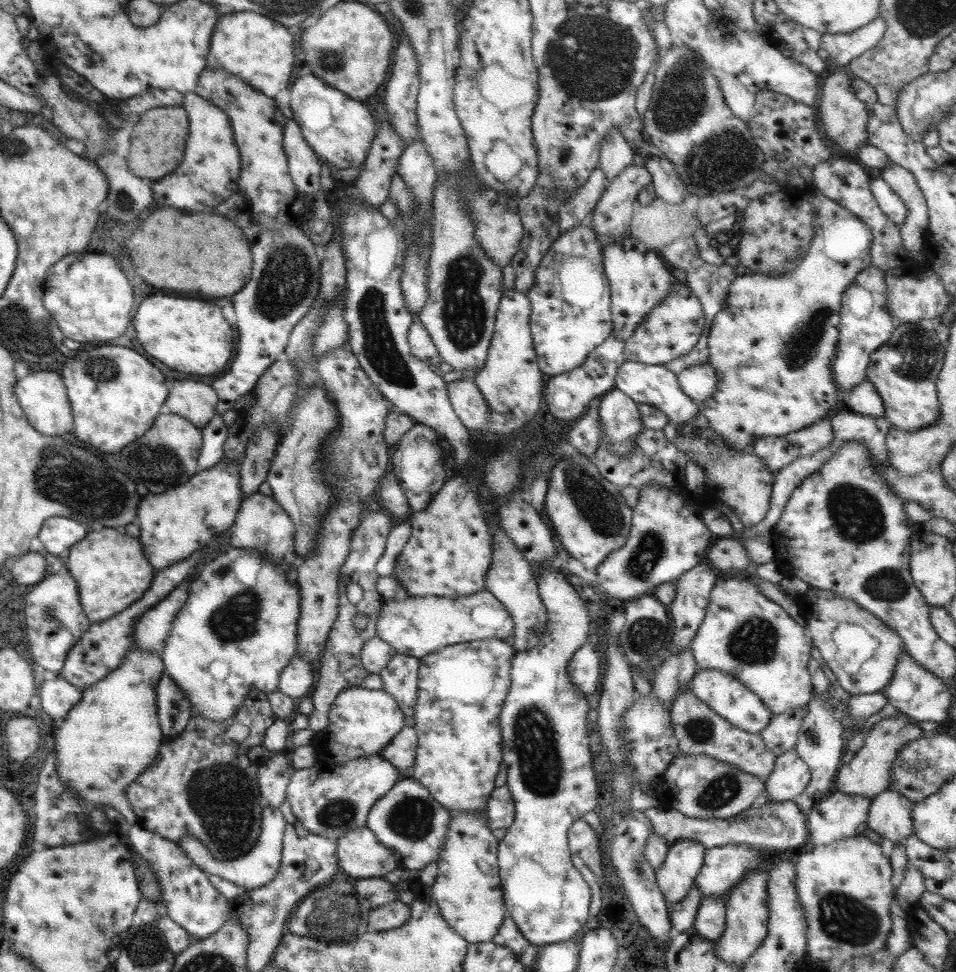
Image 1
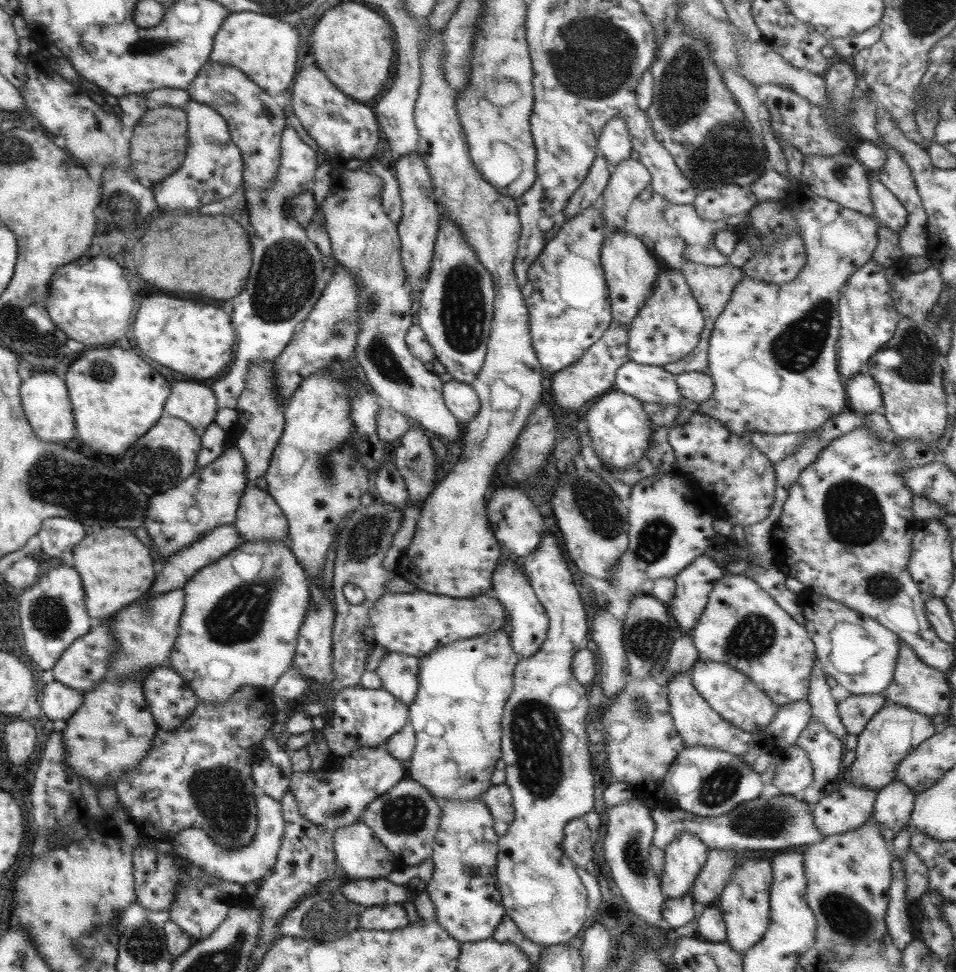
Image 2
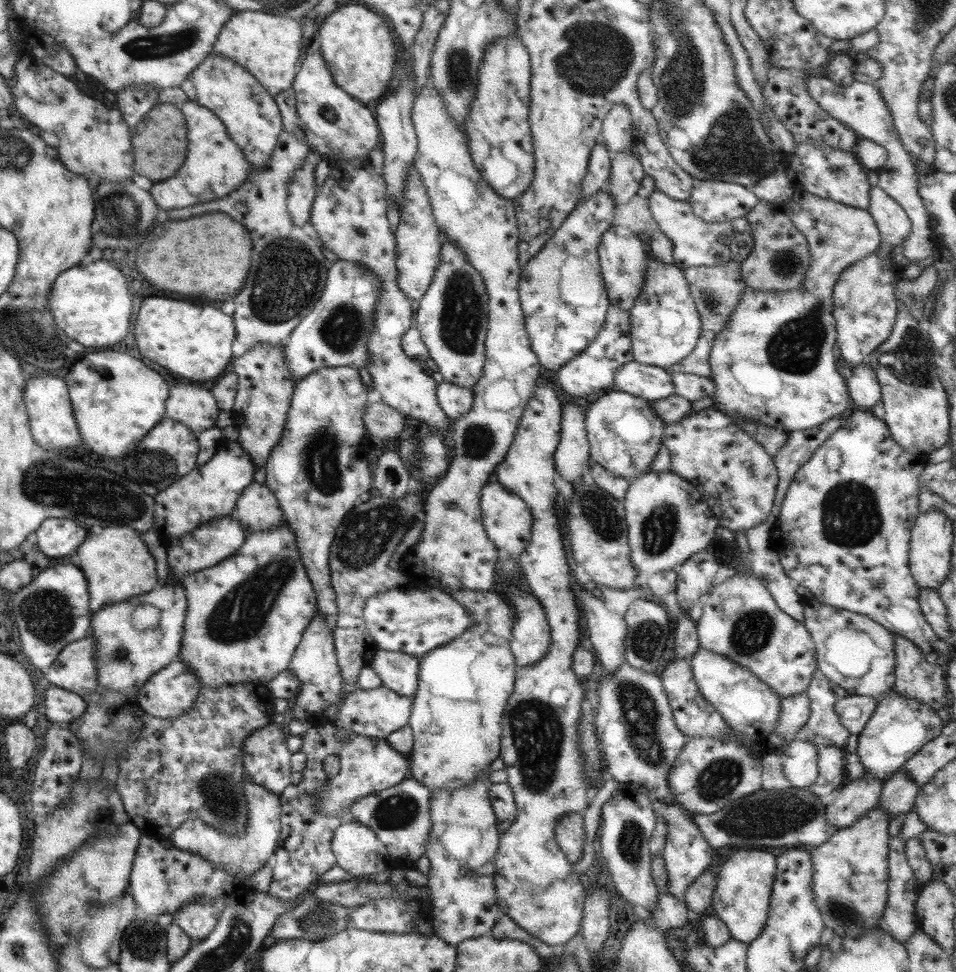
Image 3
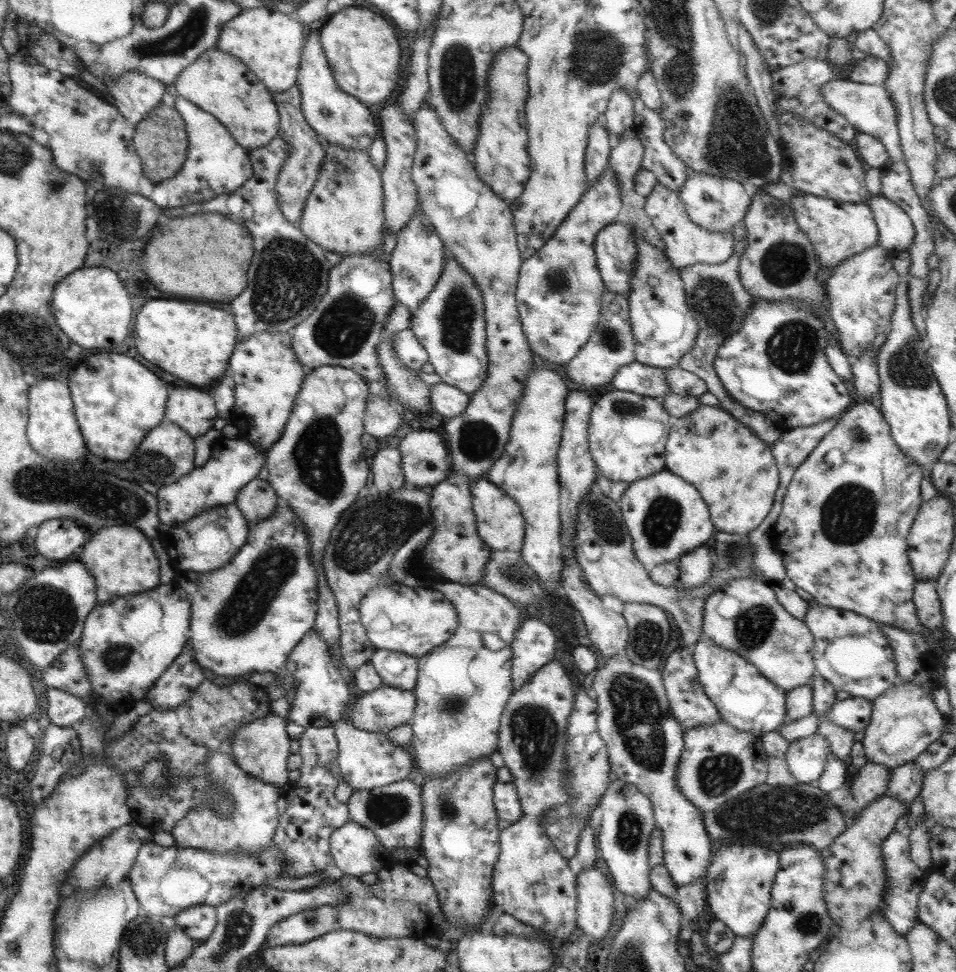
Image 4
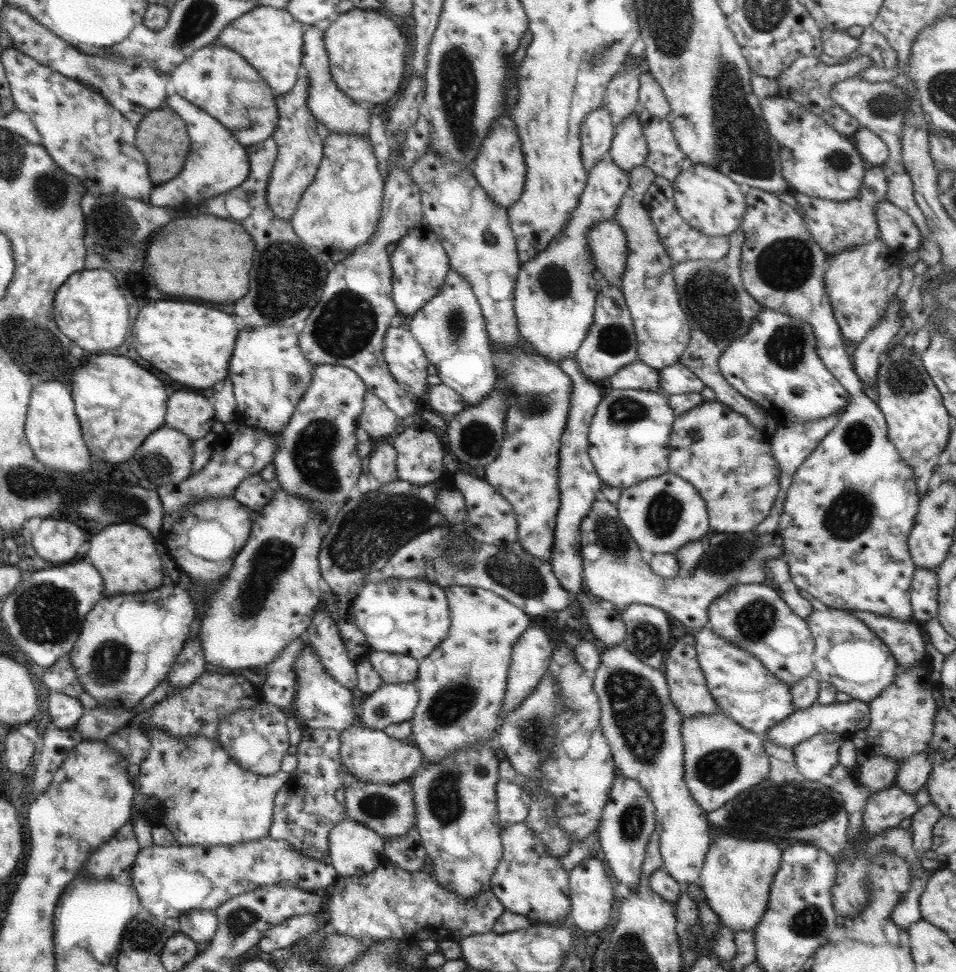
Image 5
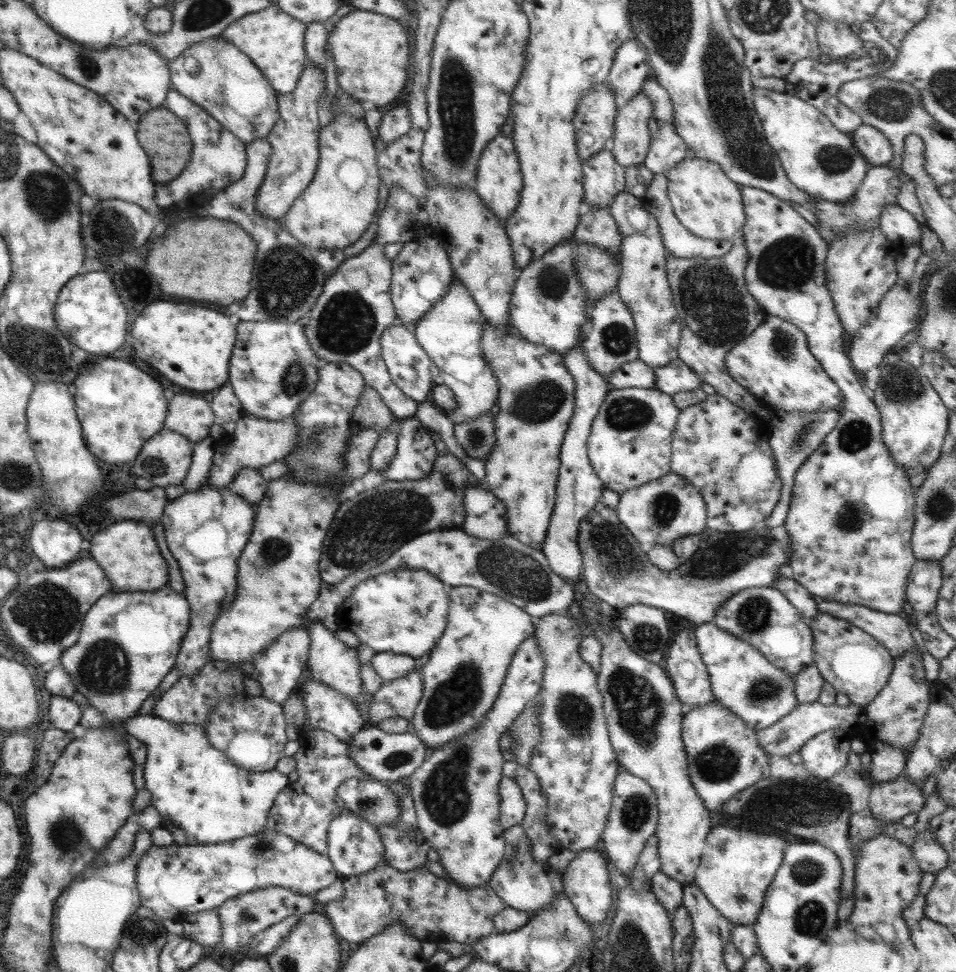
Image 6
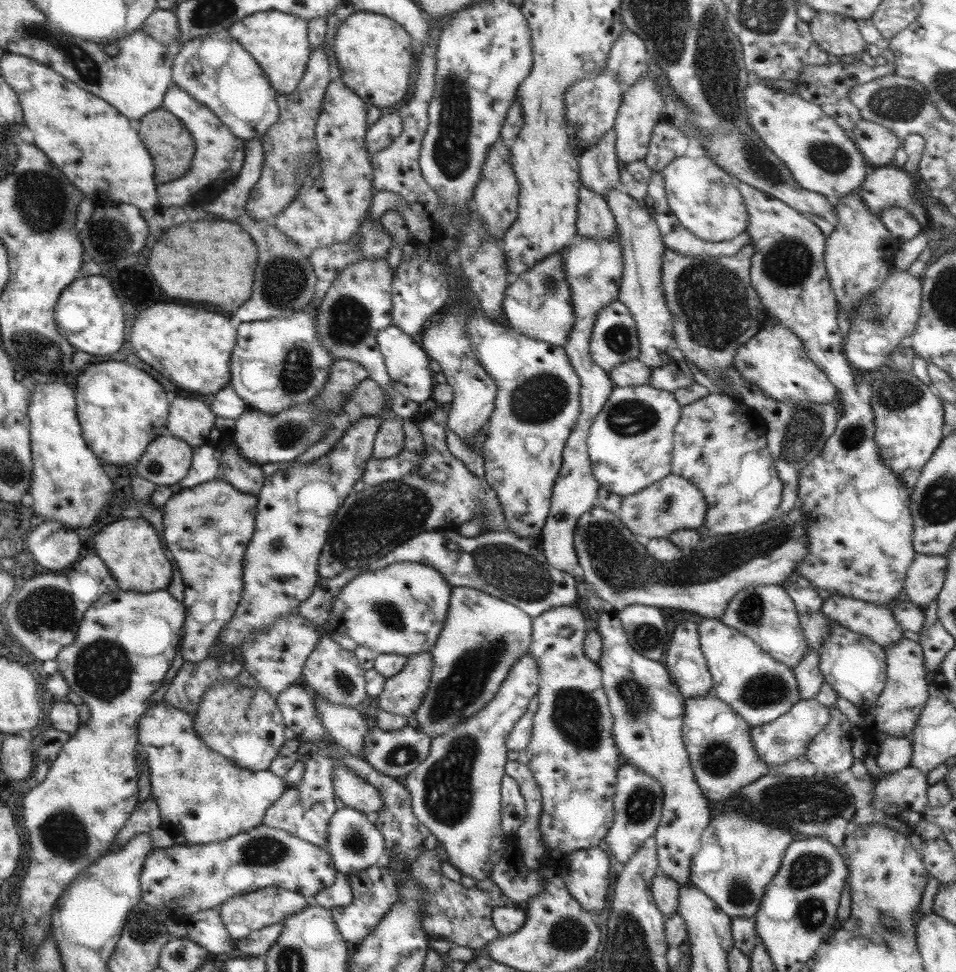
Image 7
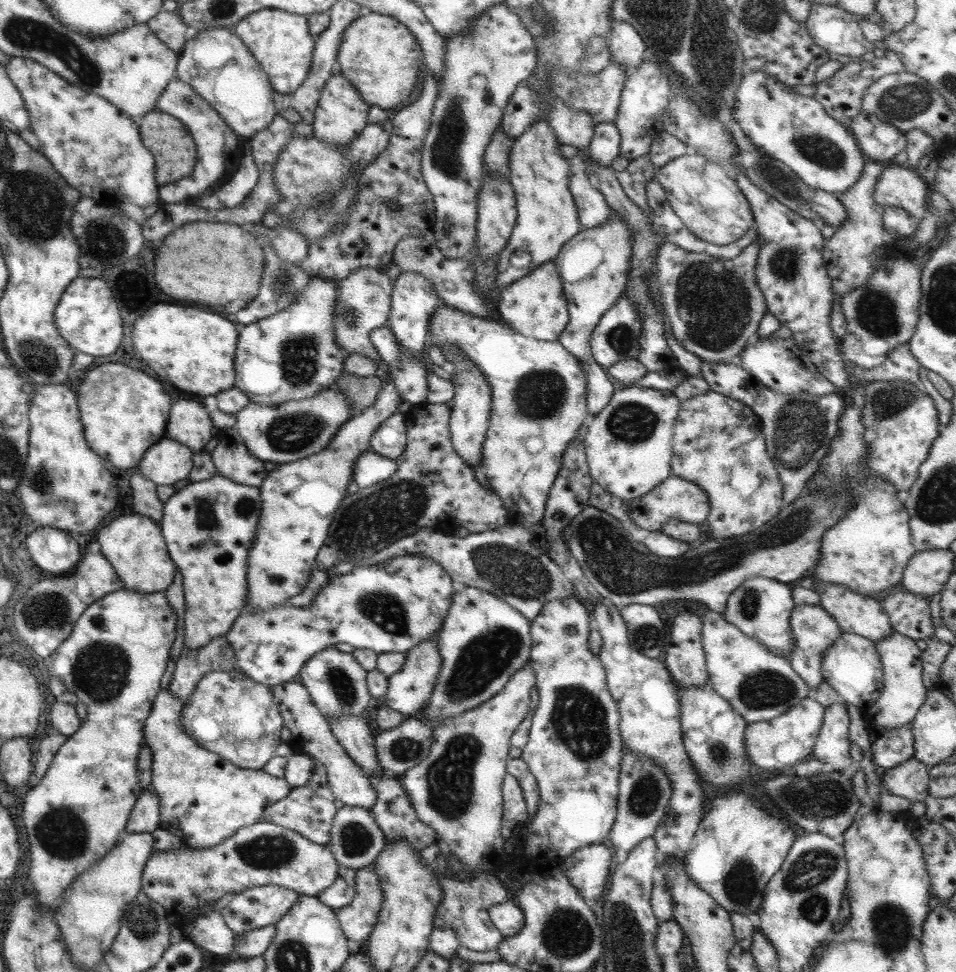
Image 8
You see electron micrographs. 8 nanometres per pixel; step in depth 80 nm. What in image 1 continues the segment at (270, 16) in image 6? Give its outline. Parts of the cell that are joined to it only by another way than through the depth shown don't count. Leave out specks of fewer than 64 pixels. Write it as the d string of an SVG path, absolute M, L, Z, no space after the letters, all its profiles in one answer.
M249 11L219 16L212 29L205 68L225 70L274 98L280 90L291 86L294 67L294 37L280 22Z

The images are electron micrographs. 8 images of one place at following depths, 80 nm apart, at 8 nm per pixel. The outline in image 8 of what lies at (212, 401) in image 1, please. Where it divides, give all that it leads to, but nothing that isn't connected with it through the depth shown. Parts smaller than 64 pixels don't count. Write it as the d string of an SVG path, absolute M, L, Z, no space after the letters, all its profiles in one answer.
M178 400L176 404L172 404L169 414L166 437L181 442L193 452L202 451L212 445L216 430L201 400Z

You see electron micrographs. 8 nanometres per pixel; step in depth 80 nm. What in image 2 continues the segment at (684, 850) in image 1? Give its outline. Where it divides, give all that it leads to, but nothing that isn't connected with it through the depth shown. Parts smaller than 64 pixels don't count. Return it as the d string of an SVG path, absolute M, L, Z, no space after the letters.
M682 832L663 852L664 870L659 876L661 892L666 898L680 899L693 887L710 850L692 832Z

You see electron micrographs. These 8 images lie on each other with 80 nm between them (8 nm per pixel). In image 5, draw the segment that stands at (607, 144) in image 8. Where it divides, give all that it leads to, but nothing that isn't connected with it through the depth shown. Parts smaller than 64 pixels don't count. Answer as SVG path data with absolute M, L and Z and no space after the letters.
M605 155L588 170L588 182L580 195L578 206L572 211L566 226L548 243L548 246L534 258L520 267L514 288L513 309L522 342L536 352L548 357L552 363L572 358L588 336L594 322L595 301L599 284L595 279L595 264L588 244L588 231L603 220L615 221L626 190L629 187L629 174L622 170L610 157Z

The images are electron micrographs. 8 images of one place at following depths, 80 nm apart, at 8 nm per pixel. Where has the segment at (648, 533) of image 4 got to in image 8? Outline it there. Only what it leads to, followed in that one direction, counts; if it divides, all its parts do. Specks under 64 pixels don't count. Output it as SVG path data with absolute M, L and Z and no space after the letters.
M670 475L660 486L656 486L650 493L644 494L642 498L624 502L629 512L631 521L644 530L650 532L660 531L662 525L668 518L678 518L682 522L702 523L707 519L710 512L710 500L704 490L700 489L694 482L688 482L676 476Z

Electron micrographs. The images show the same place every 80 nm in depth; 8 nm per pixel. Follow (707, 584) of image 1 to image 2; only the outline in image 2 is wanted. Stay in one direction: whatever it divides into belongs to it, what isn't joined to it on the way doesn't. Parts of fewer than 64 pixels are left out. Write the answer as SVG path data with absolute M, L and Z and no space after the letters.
M701 554L674 577L675 593L666 607L682 633L690 633L708 604L710 591L724 572L723 564Z

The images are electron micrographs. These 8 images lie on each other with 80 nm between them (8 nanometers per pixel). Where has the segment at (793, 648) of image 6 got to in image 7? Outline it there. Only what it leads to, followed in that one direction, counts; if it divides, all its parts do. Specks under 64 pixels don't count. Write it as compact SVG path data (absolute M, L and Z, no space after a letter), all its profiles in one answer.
M756 584L741 590L730 600L719 619L756 643L773 660L791 669L804 658L806 638L802 636L799 612L782 584Z

